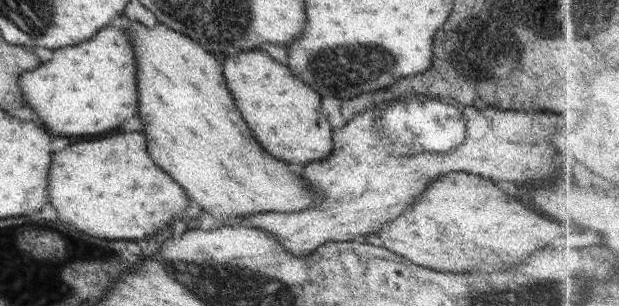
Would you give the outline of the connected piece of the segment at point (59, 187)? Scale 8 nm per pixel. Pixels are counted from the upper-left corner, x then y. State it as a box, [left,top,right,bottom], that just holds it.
[47,133,196,239]

